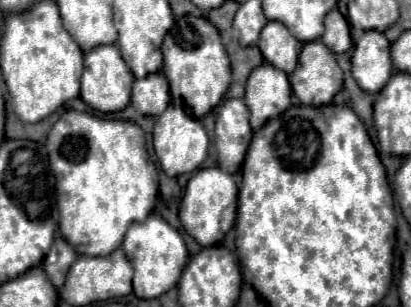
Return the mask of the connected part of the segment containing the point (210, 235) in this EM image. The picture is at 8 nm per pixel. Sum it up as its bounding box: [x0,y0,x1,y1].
[179,167,237,247]

